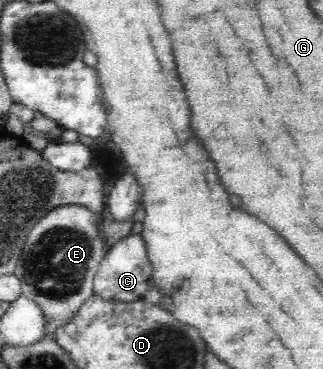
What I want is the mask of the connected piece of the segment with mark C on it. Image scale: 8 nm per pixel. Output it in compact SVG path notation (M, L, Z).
M130 234L109 247L93 279L93 293L114 302L160 303L162 292L151 278L152 263L147 255L142 234Z

